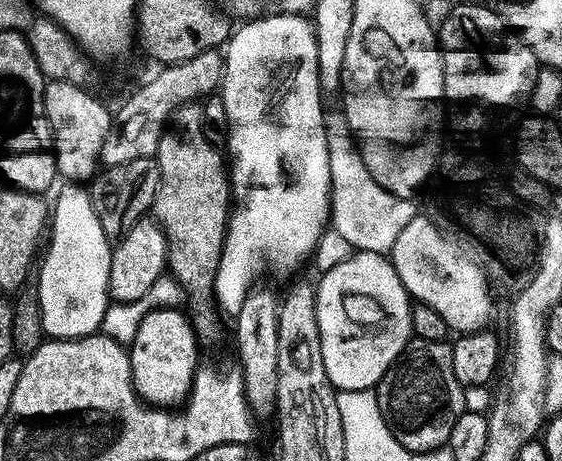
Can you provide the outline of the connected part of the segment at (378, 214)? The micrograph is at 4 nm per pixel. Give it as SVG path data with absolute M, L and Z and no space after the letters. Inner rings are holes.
M341 111L328 112L327 146L329 147L329 175L331 176L330 224L360 253L390 254L397 235L417 216L415 201L393 195L369 175L365 159L359 154L359 146L347 117Z

